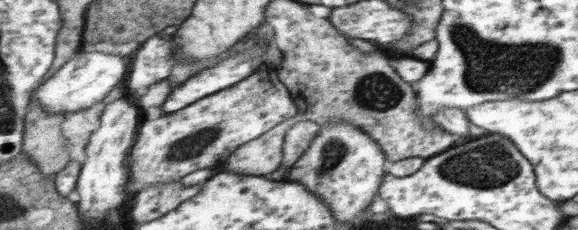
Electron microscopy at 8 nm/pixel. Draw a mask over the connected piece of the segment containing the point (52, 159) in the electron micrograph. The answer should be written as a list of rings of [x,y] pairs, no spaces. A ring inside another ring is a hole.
[[[32,107],[25,120],[26,153],[44,175],[56,177],[70,163],[68,139],[62,135],[64,113],[48,113]]]

